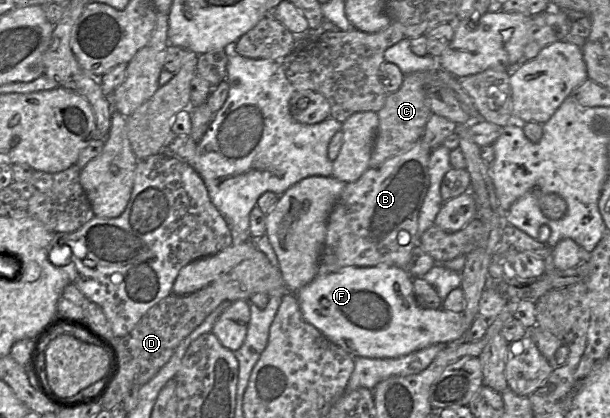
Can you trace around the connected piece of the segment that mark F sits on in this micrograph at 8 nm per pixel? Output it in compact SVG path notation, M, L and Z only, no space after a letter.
M392 265L345 267L336 273L316 276L296 294L304 319L353 357L398 358L433 344L457 343L469 327L463 313L420 307L414 298L413 278L407 269Z

